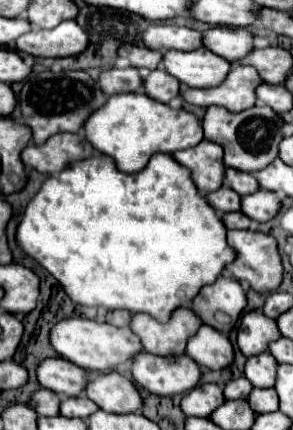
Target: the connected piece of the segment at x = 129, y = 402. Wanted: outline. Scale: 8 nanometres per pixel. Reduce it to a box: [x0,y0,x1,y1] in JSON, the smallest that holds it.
[84,372,142,414]

